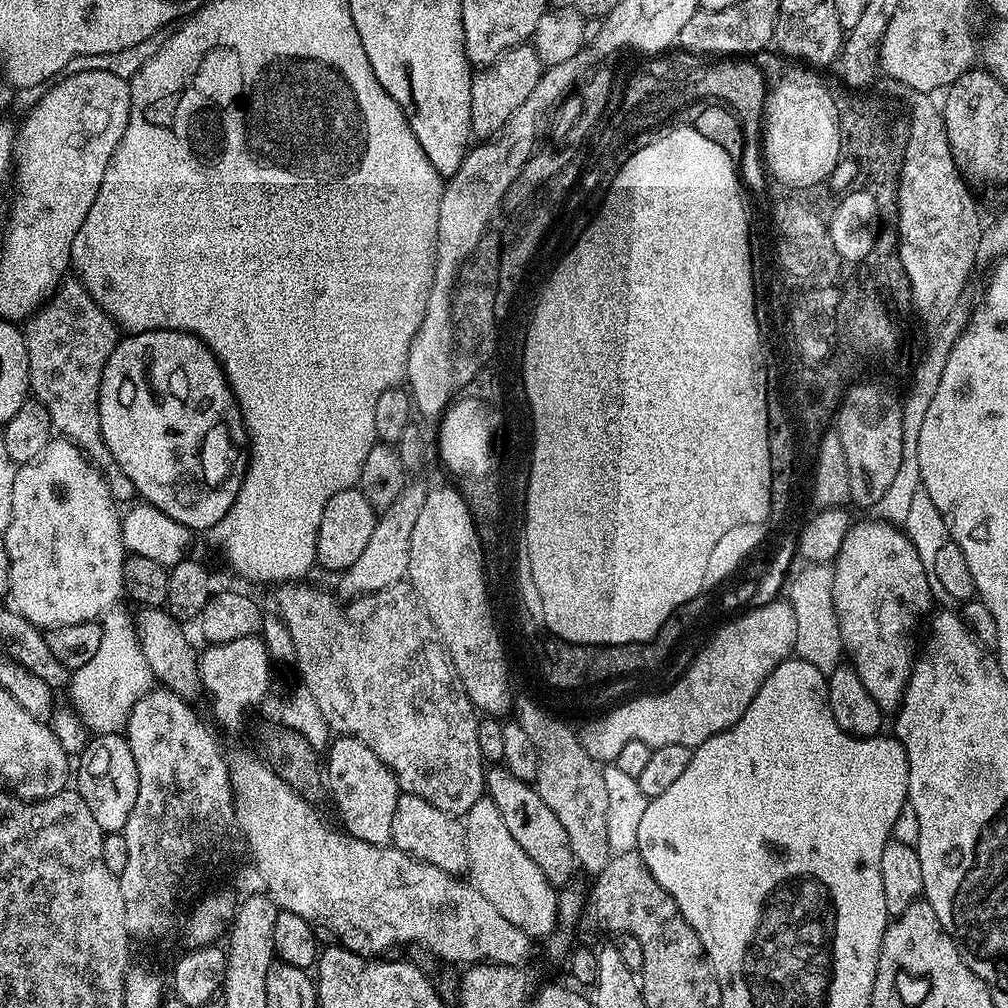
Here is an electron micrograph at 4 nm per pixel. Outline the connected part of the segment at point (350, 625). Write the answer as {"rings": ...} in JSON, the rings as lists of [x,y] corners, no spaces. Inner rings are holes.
{"rings":[[[308,582],[281,583],[277,587],[280,589],[276,592],[277,609],[275,608],[275,611],[283,620],[293,639],[294,654],[296,655],[294,668],[300,671],[299,683],[318,702],[318,707],[322,710],[322,716],[329,729],[333,733],[343,736],[354,736],[358,742],[370,746],[370,750],[374,750],[374,754],[378,754],[378,758],[382,758],[382,762],[394,774],[396,785],[400,787],[401,793],[409,792],[418,798],[426,798],[426,802],[430,802],[430,806],[438,806],[438,810],[448,812],[451,816],[463,817],[465,812],[472,809],[474,802],[481,800],[486,792],[486,761],[484,755],[480,753],[478,730],[476,729],[478,716],[468,700],[461,680],[456,676],[456,668],[452,665],[452,660],[436,632],[436,627],[432,624],[432,619],[425,612],[420,597],[412,591],[411,583],[401,582],[394,586],[386,586],[386,590],[357,596],[347,602],[339,595],[336,595],[337,597],[331,596],[330,593],[323,592],[322,589],[315,588],[312,584],[304,583]]]}

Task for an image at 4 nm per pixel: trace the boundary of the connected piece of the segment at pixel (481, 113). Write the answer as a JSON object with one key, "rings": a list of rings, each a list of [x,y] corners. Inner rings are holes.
{"rings":[[[531,43],[519,44],[517,48],[504,53],[495,63],[481,67],[473,75],[470,90],[470,126],[473,137],[485,138],[502,130],[510,114],[533,93],[545,67],[544,61]]]}

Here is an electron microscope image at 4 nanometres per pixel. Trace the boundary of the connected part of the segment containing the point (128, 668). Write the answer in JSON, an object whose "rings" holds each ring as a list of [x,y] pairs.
{"rings":[[[120,606],[113,607],[102,617],[102,642],[94,653],[94,658],[90,658],[86,666],[75,669],[70,676],[72,700],[90,731],[84,729],[83,722],[68,708],[62,709],[61,712],[60,709],[53,711],[50,727],[68,753],[79,754],[88,743],[90,733],[98,736],[105,736],[111,732],[123,733],[132,708],[138,698],[149,691],[153,682],[152,671],[136,637],[133,617],[127,616]]]}

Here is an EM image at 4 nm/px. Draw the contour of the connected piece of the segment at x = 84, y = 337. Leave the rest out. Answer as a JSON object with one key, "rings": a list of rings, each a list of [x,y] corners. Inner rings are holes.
{"rings":[[[78,278],[65,279],[26,320],[31,395],[46,406],[53,429],[89,458],[95,457],[96,447],[104,442],[100,421],[102,370],[106,370],[106,362],[121,339],[116,320],[96,304]]]}

